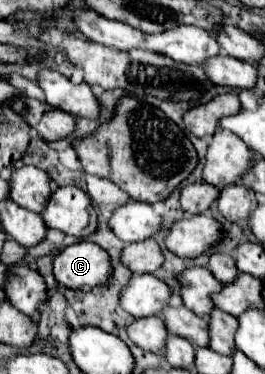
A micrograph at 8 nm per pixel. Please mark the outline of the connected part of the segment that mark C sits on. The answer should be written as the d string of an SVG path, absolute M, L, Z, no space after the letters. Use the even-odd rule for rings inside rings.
M91 241L73 243L59 251L53 259L53 273L57 283L69 289L95 287L97 283L105 283L109 267L109 255Z

